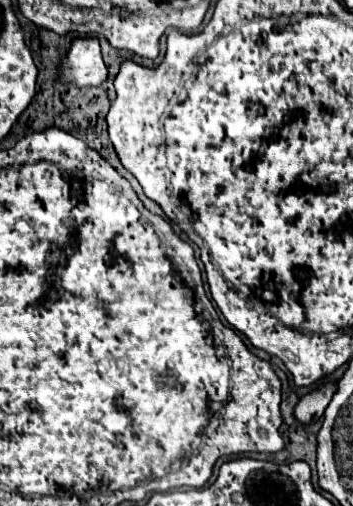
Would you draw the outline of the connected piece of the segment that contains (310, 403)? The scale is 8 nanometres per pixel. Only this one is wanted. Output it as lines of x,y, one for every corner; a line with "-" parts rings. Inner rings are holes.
325,382
321,384
317,390
305,394
299,404
295,406
295,416
299,422
303,424
311,424
311,422
317,422
321,416
323,416
323,410
327,408
327,404
331,402
333,394
337,390
337,384
335,382

